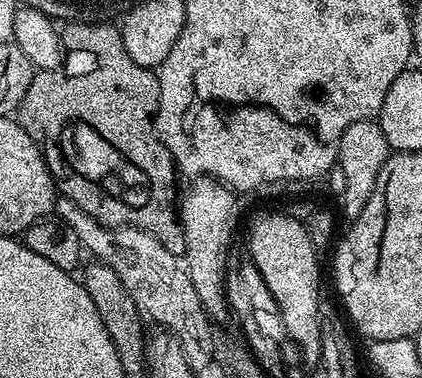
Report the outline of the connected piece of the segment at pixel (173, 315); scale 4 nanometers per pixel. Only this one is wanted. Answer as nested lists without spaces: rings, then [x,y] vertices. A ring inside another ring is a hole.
[[[64,196],[56,199],[55,214],[71,224],[82,247],[88,253],[90,250],[96,261],[107,263],[115,276],[123,280],[123,288],[127,288],[131,300],[135,300],[135,308],[139,308],[142,319],[150,323],[158,322],[161,328],[171,328],[172,333],[185,344],[208,336],[209,330],[205,327],[207,315],[201,307],[199,292],[195,292],[195,284],[191,284],[189,273],[178,255],[167,252],[167,248],[163,248],[155,236],[143,232],[139,226],[104,226],[99,220],[87,216],[87,212],[83,212],[75,200]]]

